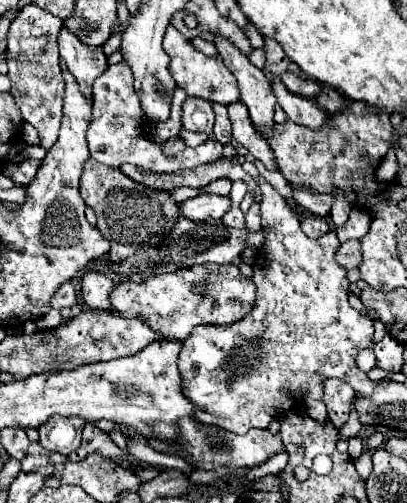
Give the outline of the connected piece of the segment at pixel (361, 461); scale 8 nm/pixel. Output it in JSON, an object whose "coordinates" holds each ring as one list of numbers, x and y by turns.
{"coordinates":[[363,450,363,454,359,458,355,458,355,469,358,474,366,480,373,470,373,464,371,464,371,454,369,450]]}

